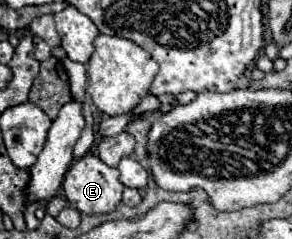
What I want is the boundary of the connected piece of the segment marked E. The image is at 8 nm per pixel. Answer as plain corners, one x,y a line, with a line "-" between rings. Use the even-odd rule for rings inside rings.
85,154
83,158
77,158
71,164
71,168
67,170
65,180
63,180
63,194
65,194
67,202
85,214
113,212
121,202
123,188
125,186
119,180
119,170
107,166
97,154

